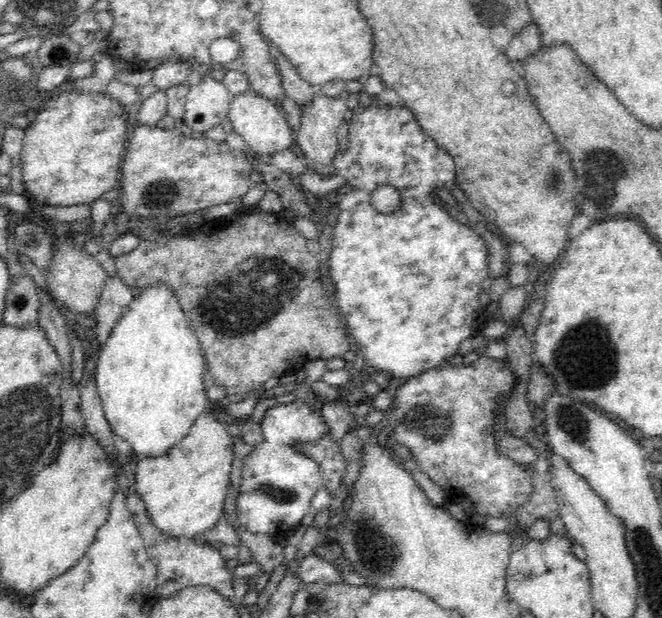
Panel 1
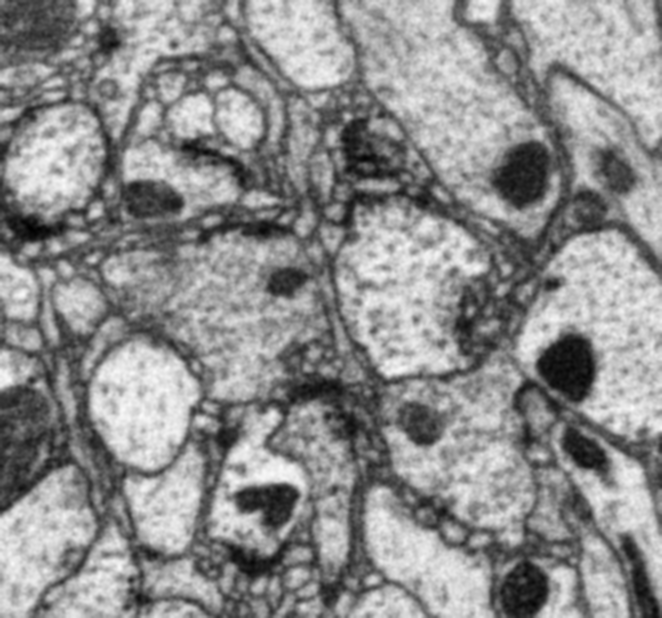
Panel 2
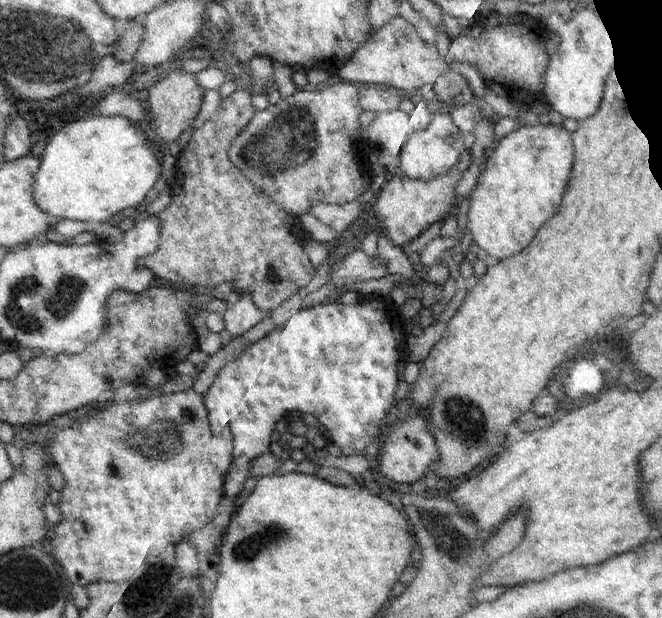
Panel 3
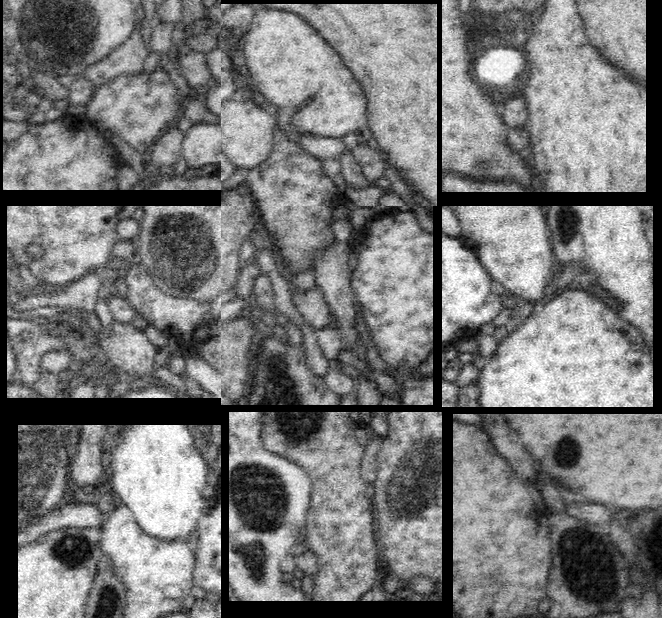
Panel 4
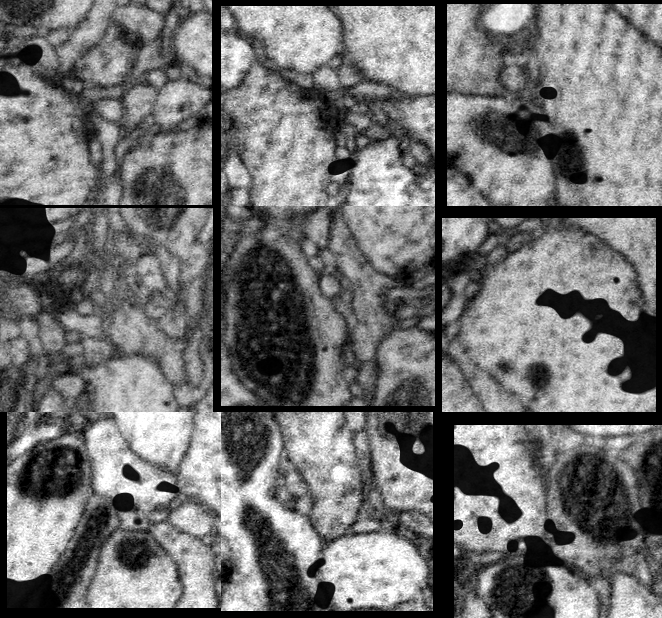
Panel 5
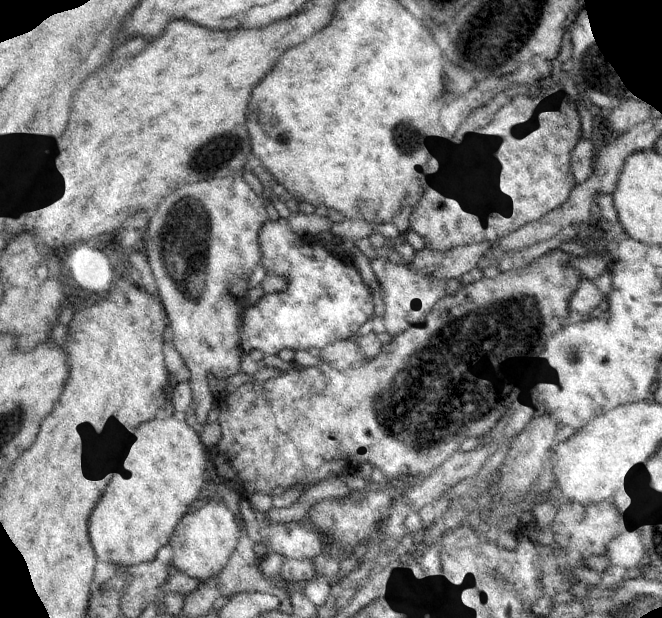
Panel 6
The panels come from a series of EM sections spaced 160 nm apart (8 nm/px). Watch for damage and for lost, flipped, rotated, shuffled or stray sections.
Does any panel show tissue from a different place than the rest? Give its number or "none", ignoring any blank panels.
none

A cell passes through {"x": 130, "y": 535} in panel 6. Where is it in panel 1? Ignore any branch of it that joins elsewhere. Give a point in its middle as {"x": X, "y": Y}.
{"x": 316, "y": 22}

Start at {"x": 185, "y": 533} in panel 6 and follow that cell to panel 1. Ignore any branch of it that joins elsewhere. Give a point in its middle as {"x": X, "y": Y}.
{"x": 260, "y": 121}

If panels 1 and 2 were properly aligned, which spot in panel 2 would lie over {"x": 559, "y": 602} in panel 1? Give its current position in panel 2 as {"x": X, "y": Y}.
{"x": 551, "y": 602}

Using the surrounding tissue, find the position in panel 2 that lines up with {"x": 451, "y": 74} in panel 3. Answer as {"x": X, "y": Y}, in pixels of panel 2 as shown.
{"x": 164, "y": 72}

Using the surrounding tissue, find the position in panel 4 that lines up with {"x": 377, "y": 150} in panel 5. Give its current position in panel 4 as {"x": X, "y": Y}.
{"x": 388, "y": 217}

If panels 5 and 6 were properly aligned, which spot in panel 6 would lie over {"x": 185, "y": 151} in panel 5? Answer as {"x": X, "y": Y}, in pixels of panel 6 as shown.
{"x": 318, "y": 516}

